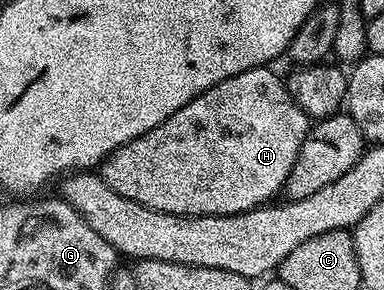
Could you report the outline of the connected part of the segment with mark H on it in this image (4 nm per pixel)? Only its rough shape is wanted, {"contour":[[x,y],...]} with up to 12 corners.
{"contour":[[270,66],[101,164],[121,197],[236,215],[282,192],[309,117]]}

